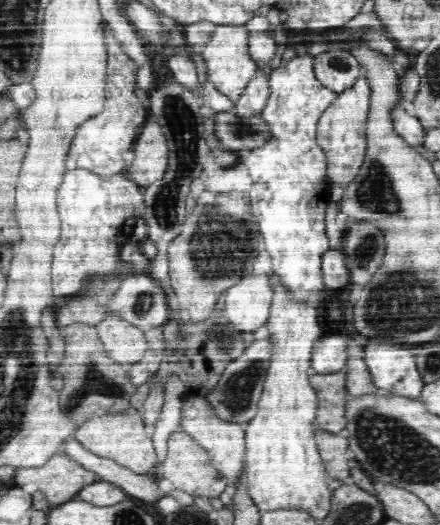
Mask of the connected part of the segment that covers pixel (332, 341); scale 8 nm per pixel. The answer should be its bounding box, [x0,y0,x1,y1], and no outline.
[311,334,350,374]

